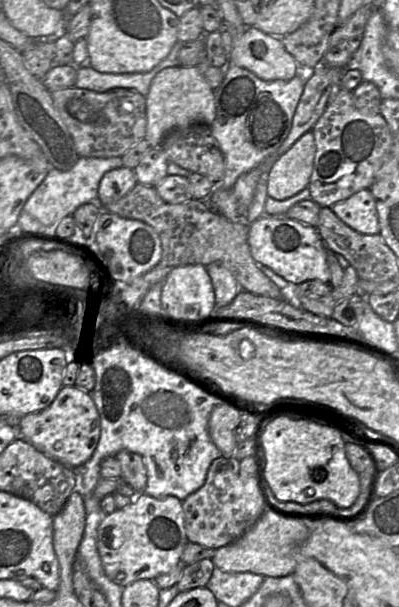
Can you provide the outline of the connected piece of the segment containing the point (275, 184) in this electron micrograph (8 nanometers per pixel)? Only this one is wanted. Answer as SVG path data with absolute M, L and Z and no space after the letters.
M304 133L281 155L268 172L267 193L276 200L288 199L308 187L316 154L314 134Z

